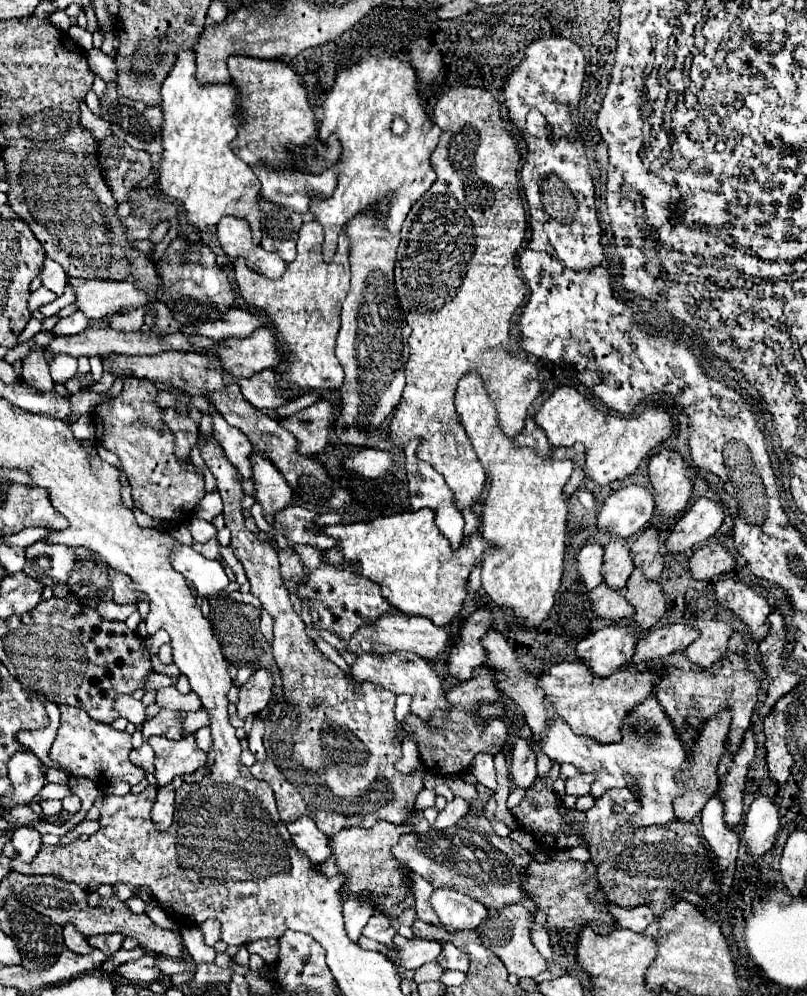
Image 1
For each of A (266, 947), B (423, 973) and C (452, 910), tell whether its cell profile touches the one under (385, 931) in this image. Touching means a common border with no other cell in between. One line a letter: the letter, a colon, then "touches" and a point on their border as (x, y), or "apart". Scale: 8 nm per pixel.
A: apart
B: apart
C: apart

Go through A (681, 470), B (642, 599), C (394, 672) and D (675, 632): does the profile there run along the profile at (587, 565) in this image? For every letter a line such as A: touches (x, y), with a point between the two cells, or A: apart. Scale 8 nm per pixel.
A: apart
B: apart
C: apart
D: apart

